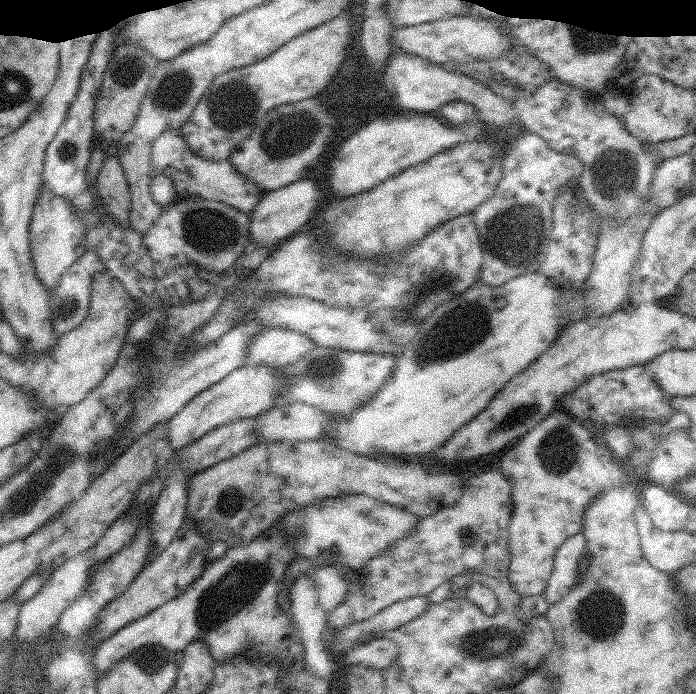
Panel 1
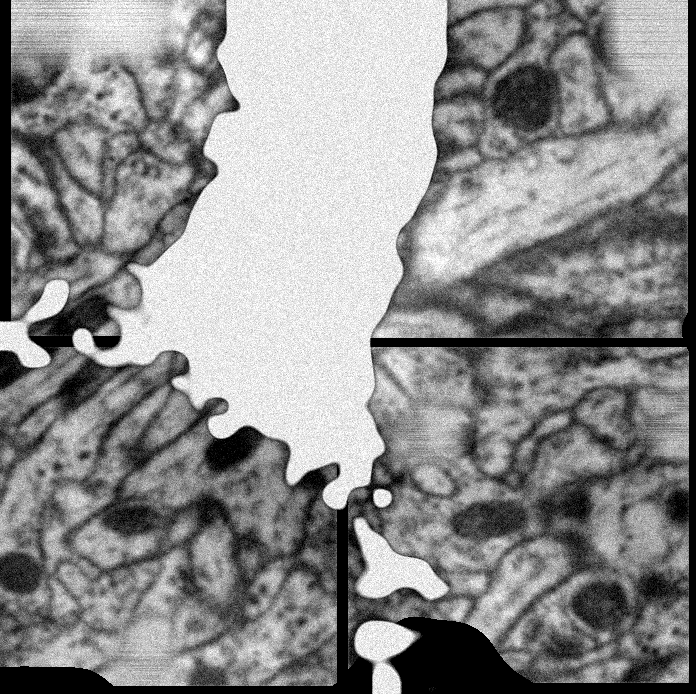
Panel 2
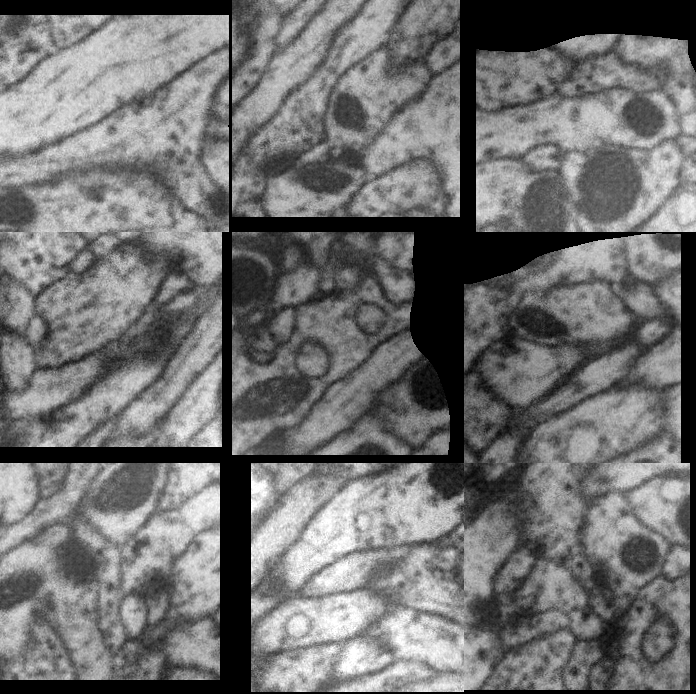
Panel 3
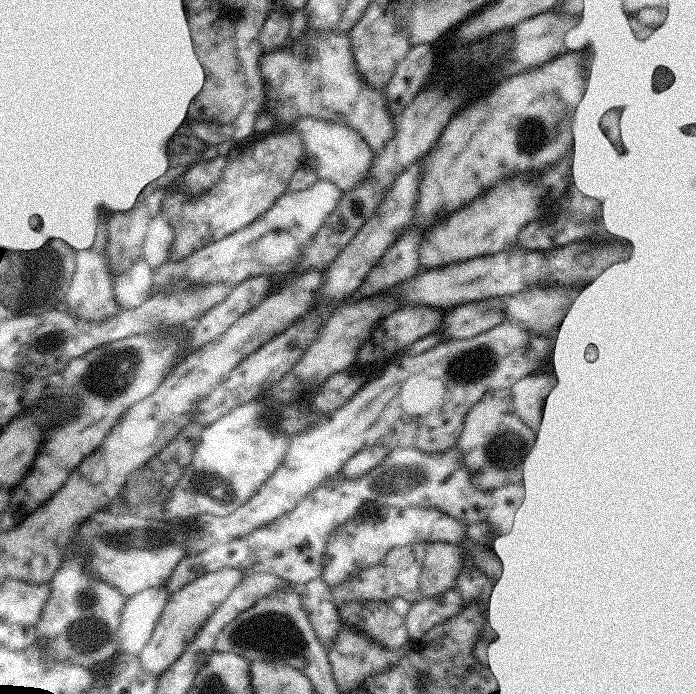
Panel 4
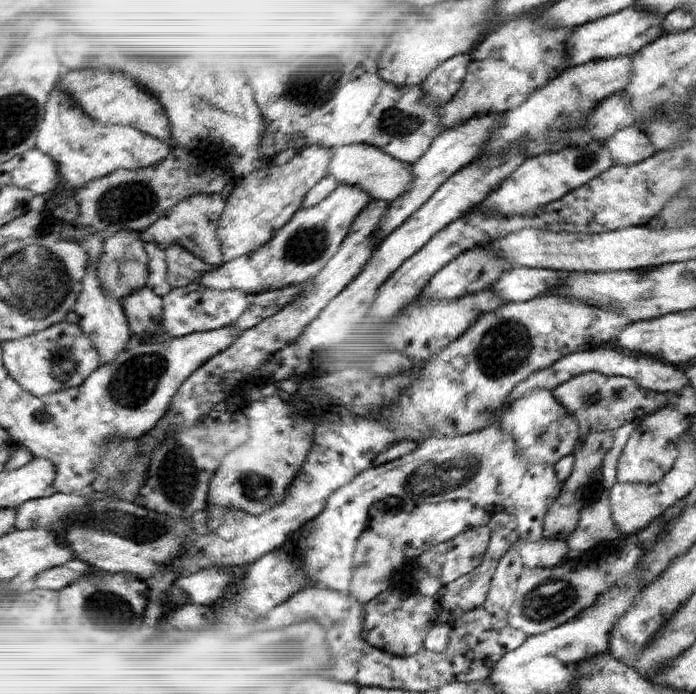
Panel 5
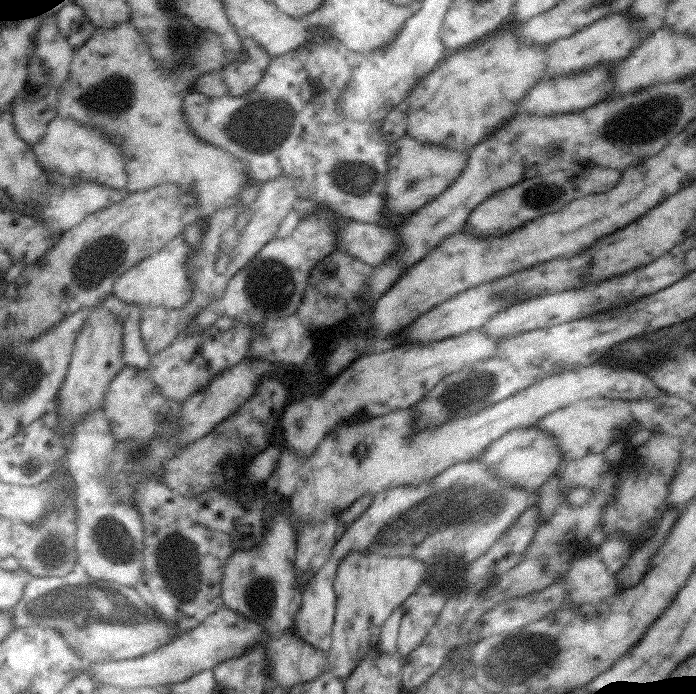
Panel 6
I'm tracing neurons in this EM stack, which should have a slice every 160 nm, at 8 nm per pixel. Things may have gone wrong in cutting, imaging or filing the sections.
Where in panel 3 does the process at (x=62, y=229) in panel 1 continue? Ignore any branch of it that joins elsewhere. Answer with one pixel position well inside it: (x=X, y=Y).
(x=16, y=305)

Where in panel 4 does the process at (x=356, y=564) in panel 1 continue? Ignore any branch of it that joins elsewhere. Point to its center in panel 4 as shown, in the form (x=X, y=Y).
(x=502, y=449)

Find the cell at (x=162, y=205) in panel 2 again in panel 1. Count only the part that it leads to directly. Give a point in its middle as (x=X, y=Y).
(x=79, y=362)

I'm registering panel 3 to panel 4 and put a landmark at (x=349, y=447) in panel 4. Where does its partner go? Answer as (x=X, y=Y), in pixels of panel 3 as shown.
(x=489, y=549)

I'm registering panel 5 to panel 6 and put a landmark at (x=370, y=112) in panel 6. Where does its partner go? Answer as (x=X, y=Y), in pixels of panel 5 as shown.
(x=436, y=63)

